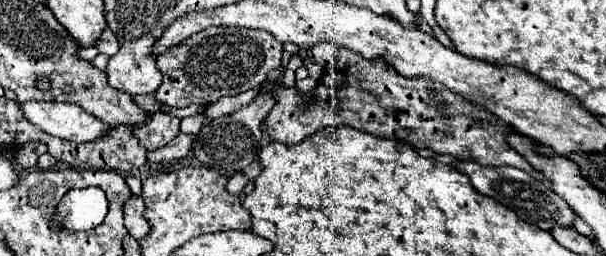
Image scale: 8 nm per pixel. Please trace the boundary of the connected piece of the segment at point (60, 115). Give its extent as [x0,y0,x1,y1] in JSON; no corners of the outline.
[20,101,110,143]

